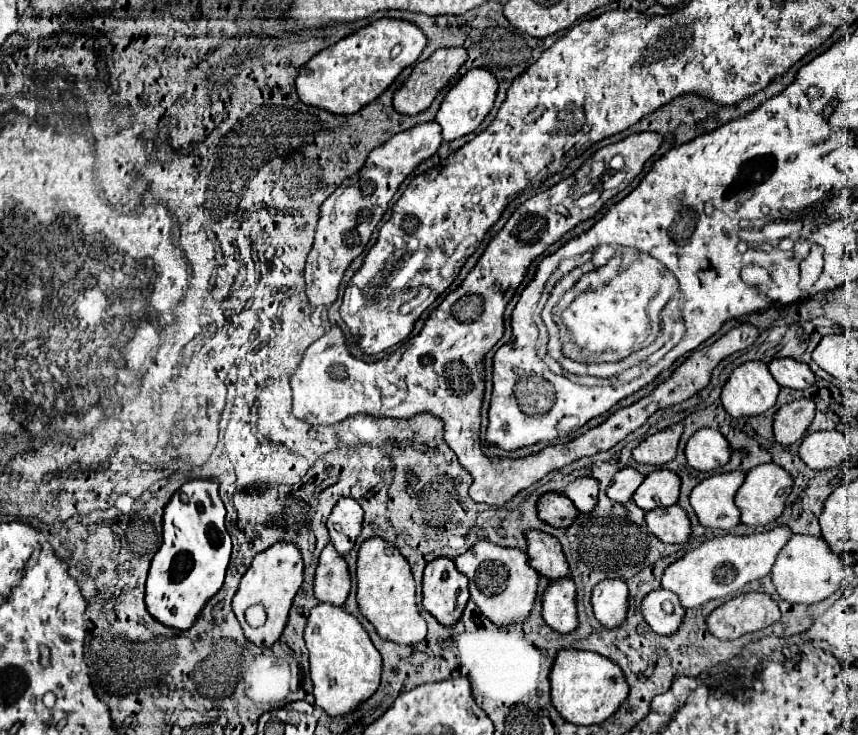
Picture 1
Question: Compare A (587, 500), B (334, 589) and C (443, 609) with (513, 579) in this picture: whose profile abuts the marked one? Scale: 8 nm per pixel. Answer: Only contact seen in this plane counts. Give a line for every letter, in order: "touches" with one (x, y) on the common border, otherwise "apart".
A: apart
B: apart
C: touches (466, 578)

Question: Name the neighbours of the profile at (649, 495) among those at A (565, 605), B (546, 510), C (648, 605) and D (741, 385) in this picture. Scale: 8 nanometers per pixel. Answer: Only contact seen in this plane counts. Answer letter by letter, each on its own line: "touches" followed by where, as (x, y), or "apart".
A: apart
B: apart
C: apart
D: apart

